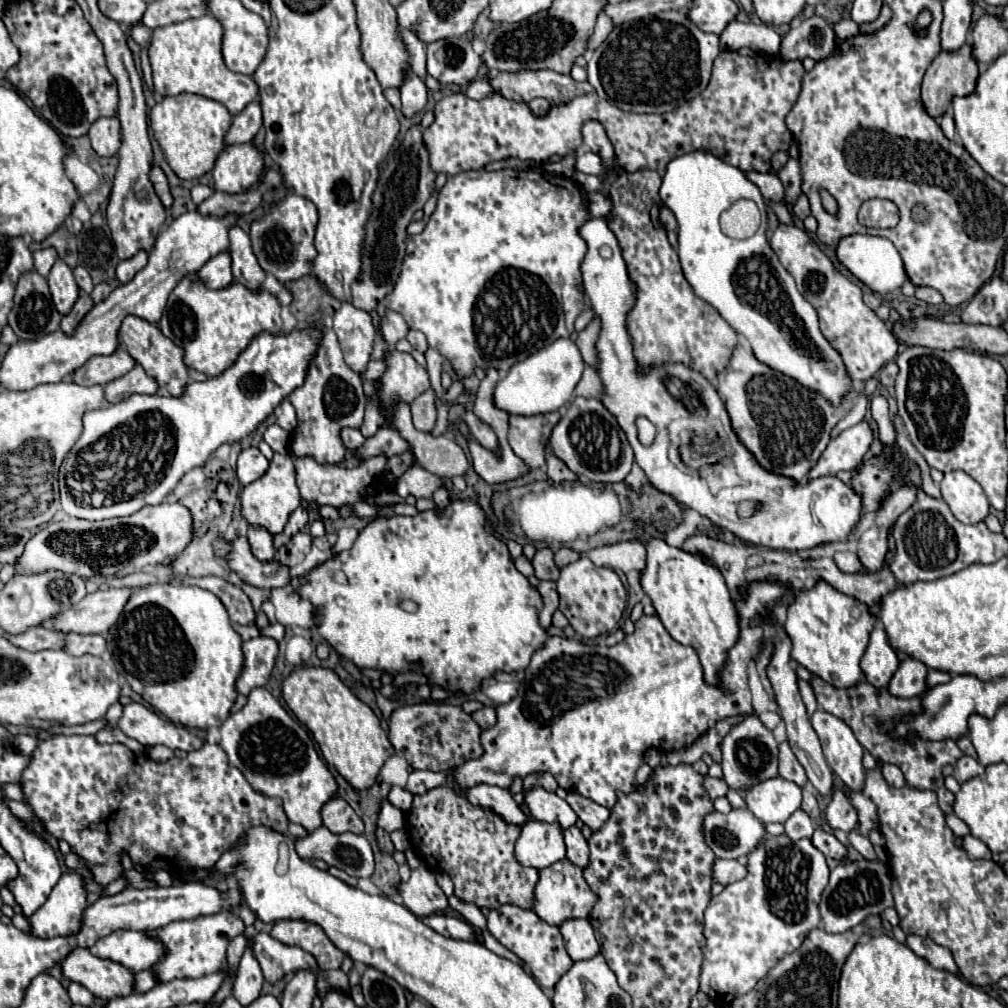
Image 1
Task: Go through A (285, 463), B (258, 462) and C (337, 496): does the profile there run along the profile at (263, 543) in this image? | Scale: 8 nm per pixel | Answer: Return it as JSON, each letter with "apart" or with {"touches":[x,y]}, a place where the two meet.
{"A":{"touches":[261,526]},"B":"apart","C":"apart"}

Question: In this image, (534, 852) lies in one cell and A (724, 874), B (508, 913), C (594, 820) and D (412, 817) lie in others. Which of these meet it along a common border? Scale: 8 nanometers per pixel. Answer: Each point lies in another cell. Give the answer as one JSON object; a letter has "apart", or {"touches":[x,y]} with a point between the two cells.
{"A":"apart","B":"apart","C":"apart","D":{"touches":[516,858]}}

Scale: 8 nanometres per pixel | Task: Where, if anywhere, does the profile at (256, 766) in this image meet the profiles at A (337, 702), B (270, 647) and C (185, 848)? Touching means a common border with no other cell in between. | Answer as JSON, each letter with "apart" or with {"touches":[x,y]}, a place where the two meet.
{"A":{"touches":[312,739]},"B":{"touches":[256,688]},"C":{"touches":[250,784]}}

